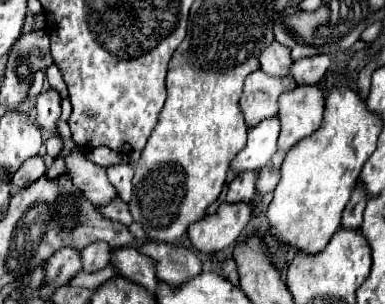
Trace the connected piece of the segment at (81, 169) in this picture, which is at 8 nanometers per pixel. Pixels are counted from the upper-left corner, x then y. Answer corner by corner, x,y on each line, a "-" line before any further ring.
73,151
67,157
67,173
91,203
107,205
117,199
117,189
109,183
105,167
89,161
81,151

